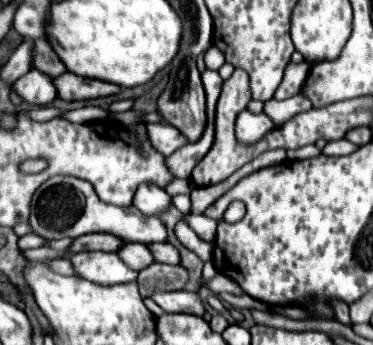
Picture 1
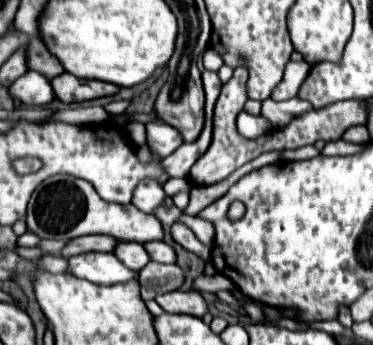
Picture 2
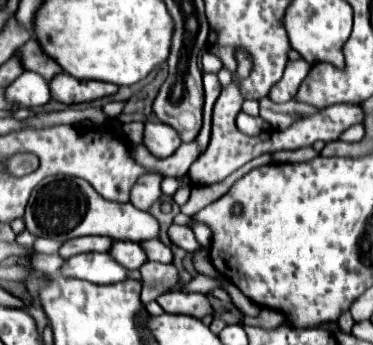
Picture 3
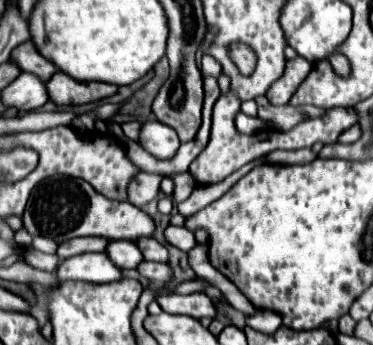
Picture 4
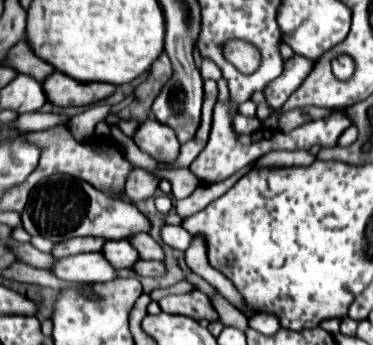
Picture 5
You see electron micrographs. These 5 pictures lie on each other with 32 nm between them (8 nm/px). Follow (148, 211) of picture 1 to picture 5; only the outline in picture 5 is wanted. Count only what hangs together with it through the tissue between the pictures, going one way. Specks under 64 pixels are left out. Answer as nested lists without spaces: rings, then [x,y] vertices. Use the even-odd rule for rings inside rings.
[[[134,168],[132,170],[132,176],[128,178],[128,184],[126,184],[126,196],[132,204],[136,202],[144,202],[148,198],[154,198],[156,190],[158,190],[158,182],[160,178],[146,172],[146,170],[140,170],[140,168]]]

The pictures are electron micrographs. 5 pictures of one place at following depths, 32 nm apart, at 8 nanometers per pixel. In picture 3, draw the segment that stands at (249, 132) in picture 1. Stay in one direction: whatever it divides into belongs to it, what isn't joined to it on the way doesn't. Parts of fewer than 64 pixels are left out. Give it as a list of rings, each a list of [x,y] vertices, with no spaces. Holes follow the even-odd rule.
[[[240,112],[240,116],[238,116],[238,128],[240,128],[240,132],[246,134],[246,136],[258,136],[258,134],[264,132],[268,126],[270,126],[270,124],[268,124],[266,120],[262,120],[260,116],[254,118],[254,116],[248,116],[246,112]]]

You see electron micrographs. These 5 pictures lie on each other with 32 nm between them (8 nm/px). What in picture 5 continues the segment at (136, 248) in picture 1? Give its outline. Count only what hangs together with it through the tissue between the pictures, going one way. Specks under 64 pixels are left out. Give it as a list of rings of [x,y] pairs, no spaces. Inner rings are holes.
[[[128,240],[106,242],[102,254],[112,262],[114,268],[132,268],[140,260],[140,254]]]

